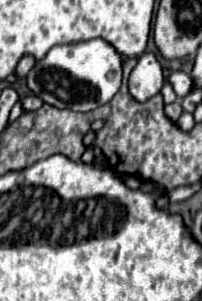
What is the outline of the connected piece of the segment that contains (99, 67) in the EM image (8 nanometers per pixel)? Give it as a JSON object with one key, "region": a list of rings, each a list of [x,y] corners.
{"region":[[[90,39],[76,45],[56,45],[38,61],[26,77],[28,87],[44,103],[72,111],[92,111],[106,105],[122,85],[122,57],[104,39]]]}

